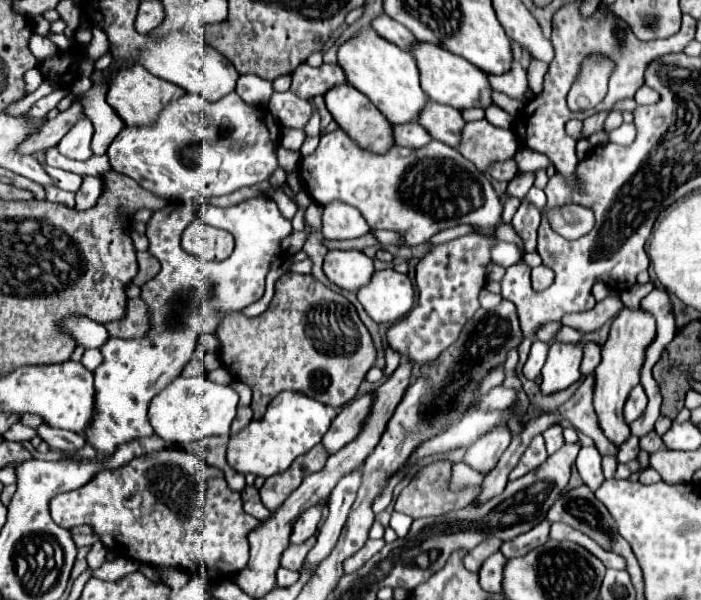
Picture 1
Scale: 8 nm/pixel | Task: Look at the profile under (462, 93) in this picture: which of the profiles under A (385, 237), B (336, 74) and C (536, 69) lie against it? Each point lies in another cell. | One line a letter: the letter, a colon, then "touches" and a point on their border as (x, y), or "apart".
A: apart
B: apart
C: apart

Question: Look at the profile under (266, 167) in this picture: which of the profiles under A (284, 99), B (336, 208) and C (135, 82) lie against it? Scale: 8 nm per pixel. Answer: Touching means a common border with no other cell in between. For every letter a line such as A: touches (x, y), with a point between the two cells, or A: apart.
A: touches (273, 116)
B: apart
C: touches (157, 114)

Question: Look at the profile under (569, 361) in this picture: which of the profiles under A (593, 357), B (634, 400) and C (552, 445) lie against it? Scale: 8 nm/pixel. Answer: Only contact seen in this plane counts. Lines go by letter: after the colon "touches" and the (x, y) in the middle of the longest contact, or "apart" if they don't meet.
A: touches (581, 360)
B: apart
C: apart

